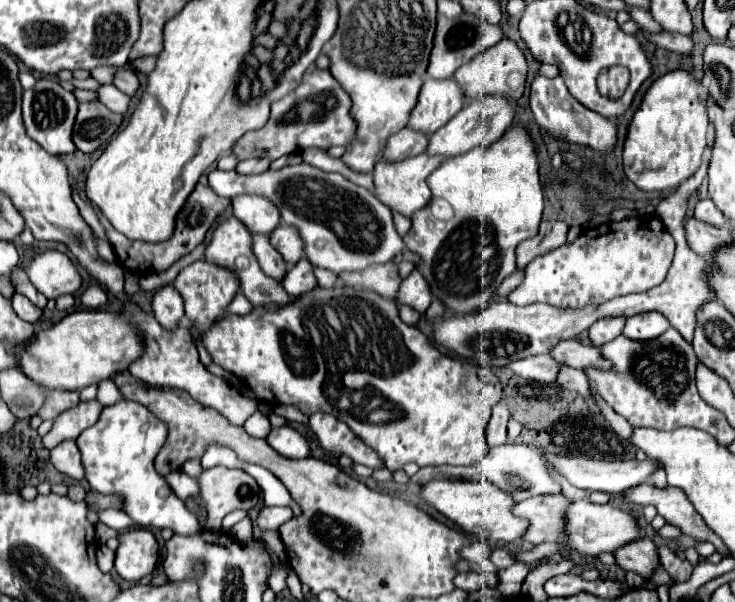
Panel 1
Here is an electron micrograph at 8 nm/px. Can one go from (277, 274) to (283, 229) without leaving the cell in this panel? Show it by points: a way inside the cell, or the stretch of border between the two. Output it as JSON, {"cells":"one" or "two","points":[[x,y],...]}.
{"cells":"two","points":[[269,235],[270,244],[284,257],[284,260],[287,264],[287,269]]}

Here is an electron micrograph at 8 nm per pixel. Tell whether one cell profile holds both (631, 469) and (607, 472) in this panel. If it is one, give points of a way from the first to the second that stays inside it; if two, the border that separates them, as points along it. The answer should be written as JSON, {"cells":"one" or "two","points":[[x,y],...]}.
{"cells":"one","points":[[618,467]]}

